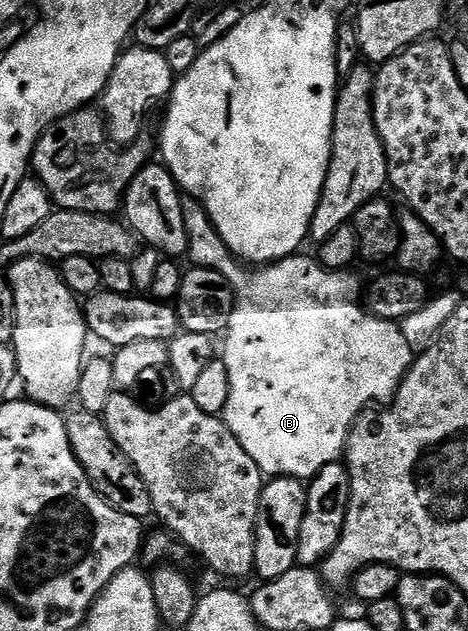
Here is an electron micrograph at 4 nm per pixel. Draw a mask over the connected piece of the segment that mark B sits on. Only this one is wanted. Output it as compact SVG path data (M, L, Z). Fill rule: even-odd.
M184 196L183 214L185 215L185 231L187 232L186 256L191 257L190 264L200 269L212 269L225 275L225 279L235 292L233 319L229 319L229 327L221 341L221 359L225 363L225 371L229 371L229 387L231 388L229 403L225 403L221 414L223 422L227 424L229 431L233 431L237 443L241 443L241 447L245 447L249 459L253 459L253 463L257 463L264 478L295 477L298 481L310 482L311 478L317 476L321 470L336 464L344 456L351 426L359 417L363 416L365 410L370 406L367 404L370 401L387 403L395 396L405 375L411 370L413 354L409 342L405 340L405 335L399 330L396 322L382 321L381 318L373 316L371 310L365 307L363 302L365 293L362 288L359 290L359 281L354 277L354 272L332 271L319 264L314 256L303 257L304 255L286 257L284 261L276 261L262 267L248 267L237 260L235 254L229 251L229 247L221 239L221 235L217 235L213 223L200 201Z

